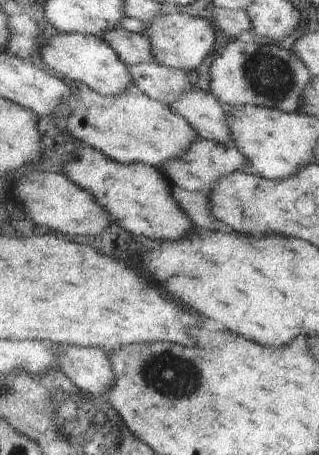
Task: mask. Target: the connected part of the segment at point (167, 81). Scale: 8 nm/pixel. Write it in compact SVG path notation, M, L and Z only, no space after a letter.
M142 62L128 67L133 85L167 106L194 89L185 70L161 66L154 62Z

